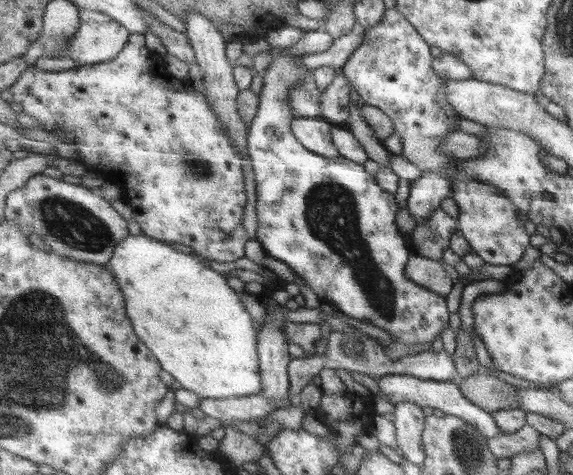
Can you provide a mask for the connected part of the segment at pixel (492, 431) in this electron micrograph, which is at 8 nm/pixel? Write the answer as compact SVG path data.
M388 374L375 378L375 382L377 383L377 388L381 390L381 394L383 394L391 404L413 402L421 409L423 407L429 407L432 410L440 410L445 413L445 415L459 418L459 421L472 427L485 439L501 437L504 434L496 428L496 423L491 417L491 413L487 413L485 410L478 408L475 404L472 404L469 399L465 399L460 394L457 380L435 382L433 380L421 380L421 378L415 378L409 375Z

